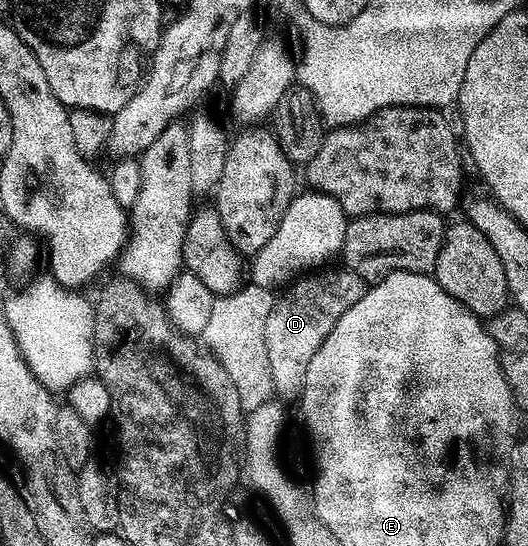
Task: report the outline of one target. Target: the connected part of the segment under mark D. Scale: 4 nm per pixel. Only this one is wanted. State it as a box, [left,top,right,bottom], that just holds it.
[264,266,367,401]

